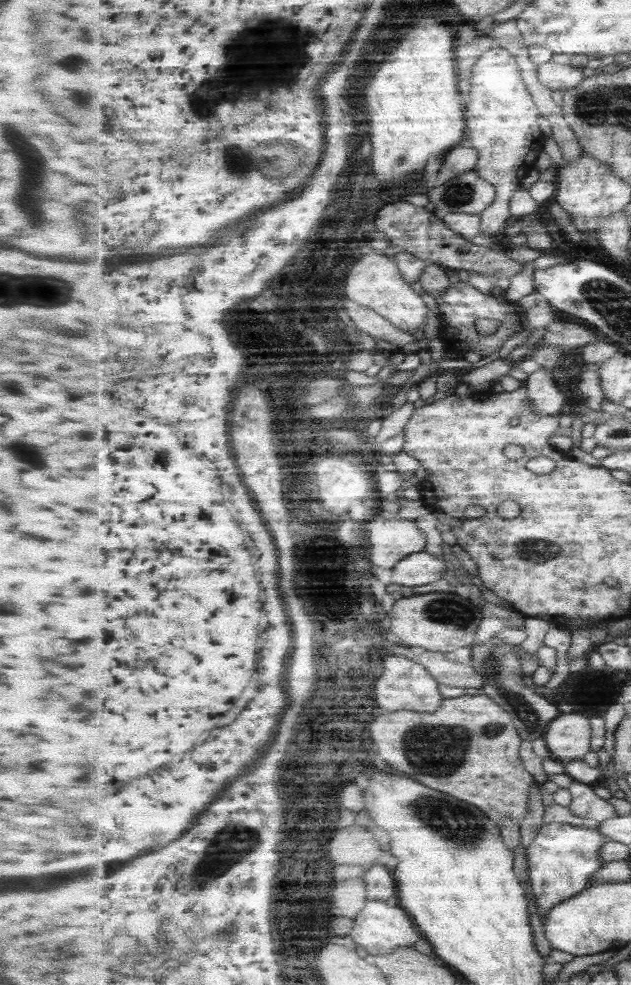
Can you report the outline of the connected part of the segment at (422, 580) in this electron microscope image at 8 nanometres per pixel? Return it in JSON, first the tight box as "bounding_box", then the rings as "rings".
{"bounding_box":[390,552,449,586],"rings":[[[429,552],[413,554],[392,568],[390,582],[401,586],[423,586],[445,578],[449,560]]]}

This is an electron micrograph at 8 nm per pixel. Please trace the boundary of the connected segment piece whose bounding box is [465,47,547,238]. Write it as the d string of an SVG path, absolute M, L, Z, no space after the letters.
M493 47L489 52L483 53L479 58L479 62L473 68L473 76L471 76L471 102L469 102L469 110L467 110L467 142L473 150L477 150L479 160L474 171L482 176L485 180L491 182L496 188L496 197L494 203L486 208L480 215L482 218L481 228L493 238L497 232L501 232L507 226L505 222L509 218L513 218L510 202L514 198L514 194L521 186L521 180L529 174L529 171L535 168L538 158L543 154L544 137L541 128L539 128L539 118L541 114L538 106L533 100L532 94L523 83L523 76L517 63L517 58L506 48Z

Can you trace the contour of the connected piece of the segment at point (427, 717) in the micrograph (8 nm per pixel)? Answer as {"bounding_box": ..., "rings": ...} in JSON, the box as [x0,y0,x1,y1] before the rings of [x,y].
{"bounding_box":[371,691,535,824],"rings":[[[481,691],[480,694],[475,695],[463,695],[458,699],[443,699],[440,707],[433,712],[417,712],[407,709],[396,710],[391,714],[383,714],[375,720],[375,724],[371,726],[371,732],[375,736],[375,742],[379,746],[379,754],[381,758],[393,766],[392,770],[399,770],[401,774],[407,774],[413,776],[415,780],[419,780],[421,784],[427,785],[429,788],[435,789],[439,792],[447,793],[452,797],[459,800],[468,802],[478,806],[483,812],[487,813],[497,824],[502,823],[503,819],[509,819],[512,821],[520,822],[526,818],[527,811],[530,811],[530,792],[533,791],[535,785],[535,778],[525,770],[523,766],[523,760],[521,760],[521,735],[518,728],[514,725],[514,719],[495,699],[492,699],[485,691]]]}

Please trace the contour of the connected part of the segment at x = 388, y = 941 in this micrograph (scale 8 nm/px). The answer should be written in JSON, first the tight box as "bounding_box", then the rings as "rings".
{"bounding_box":[350,900,422,955],"rings":[[[368,900],[365,908],[355,918],[355,926],[350,936],[357,945],[365,948],[369,955],[387,955],[396,948],[412,947],[421,940],[422,932],[411,920],[413,917],[410,913],[405,910],[399,904],[389,906],[383,900]]]}

